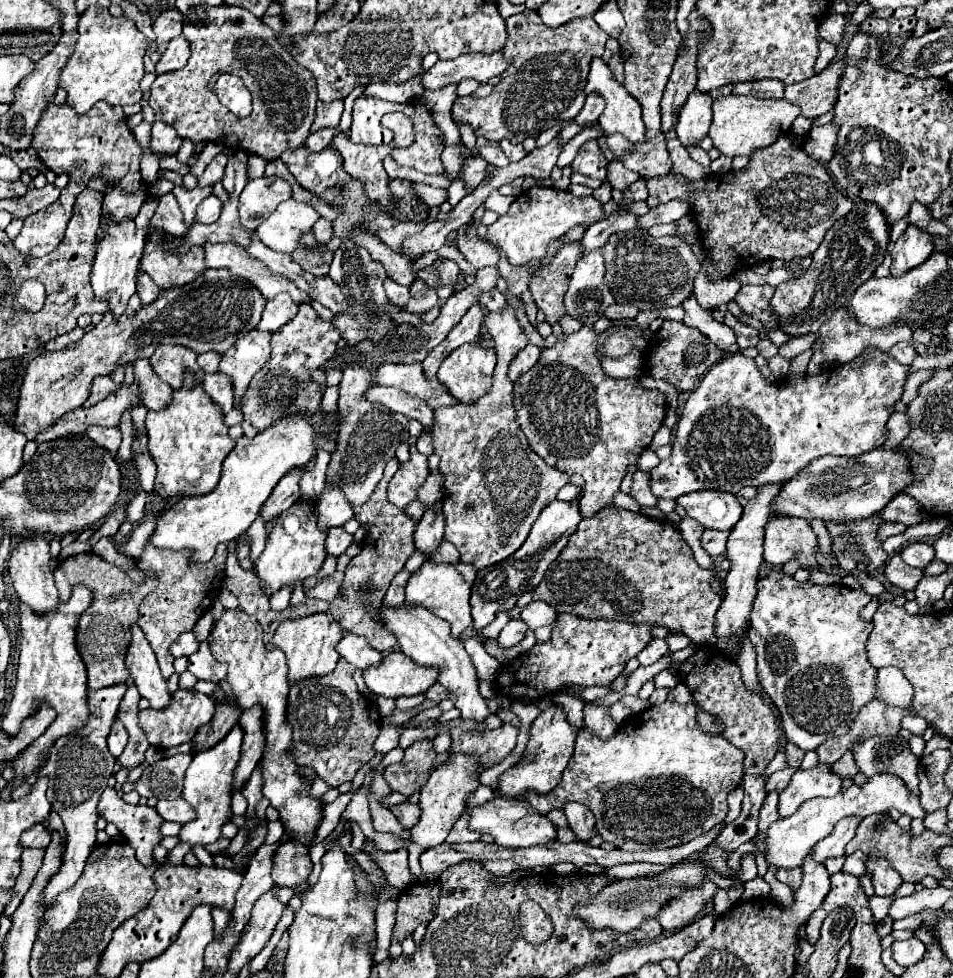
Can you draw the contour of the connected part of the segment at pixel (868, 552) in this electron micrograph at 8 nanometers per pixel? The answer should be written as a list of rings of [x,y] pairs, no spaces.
[[[878,513],[866,519],[850,519],[842,523],[826,521],[832,539],[832,553],[838,559],[838,565],[846,571],[876,573],[888,559],[878,539],[878,529],[884,523],[886,521]]]

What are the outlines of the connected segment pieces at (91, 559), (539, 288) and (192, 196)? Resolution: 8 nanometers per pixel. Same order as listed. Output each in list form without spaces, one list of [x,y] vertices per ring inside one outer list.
[[[82,553],[64,559],[62,563],[58,563],[54,577],[60,601],[68,601],[74,585],[84,585],[94,595],[90,607],[80,615],[76,625],[76,647],[88,671],[88,687],[102,689],[124,683],[130,675],[124,667],[124,657],[132,641],[130,627],[138,621],[138,605],[158,587],[158,579],[146,573],[144,583],[134,583],[122,567],[102,559],[96,553]]]
[[[566,243],[556,253],[554,261],[550,261],[548,265],[540,265],[528,281],[528,289],[534,297],[534,303],[546,313],[546,321],[550,325],[566,313],[562,299],[568,289],[570,273],[574,271],[574,265],[580,255],[580,243]]]
[[[176,185],[176,187],[172,189],[172,193],[176,195],[178,205],[180,205],[180,211],[184,213],[184,223],[190,227],[190,225],[194,225],[194,217],[196,217],[196,207],[198,207],[198,203],[212,193],[212,187],[208,185],[208,187],[204,187],[204,189],[196,187],[196,189],[188,191],[188,189],[184,189],[182,185]]]

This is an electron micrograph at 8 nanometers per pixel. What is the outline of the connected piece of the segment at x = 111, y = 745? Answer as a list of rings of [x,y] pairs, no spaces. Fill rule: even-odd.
[[[114,721],[112,731],[110,731],[110,735],[108,735],[108,749],[110,749],[110,753],[112,753],[114,757],[120,757],[120,753],[122,753],[124,747],[126,747],[126,741],[128,741],[128,733],[126,733],[122,721]]]

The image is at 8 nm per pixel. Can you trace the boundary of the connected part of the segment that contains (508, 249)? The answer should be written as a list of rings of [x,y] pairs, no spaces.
[[[536,185],[524,191],[520,197],[516,197],[516,201],[510,205],[510,211],[488,227],[486,239],[494,245],[500,245],[512,265],[524,265],[528,261],[544,259],[550,243],[554,239],[564,237],[572,227],[580,225],[588,229],[592,223],[602,221],[606,217],[608,215],[604,213],[602,203],[592,195],[576,197],[570,191]]]

